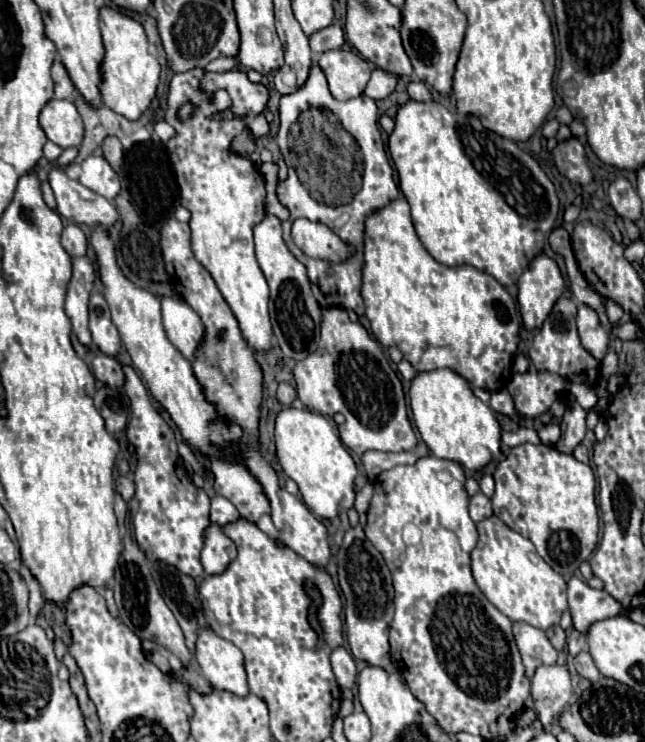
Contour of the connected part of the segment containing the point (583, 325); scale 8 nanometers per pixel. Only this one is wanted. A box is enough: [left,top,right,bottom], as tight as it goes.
[576,305,608,361]

